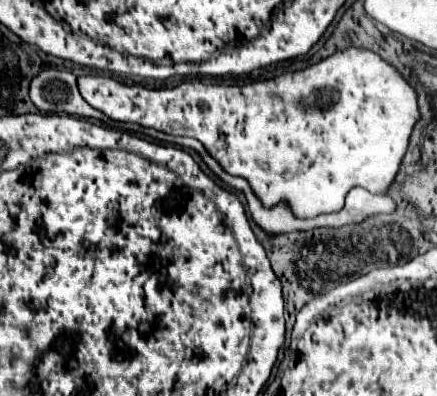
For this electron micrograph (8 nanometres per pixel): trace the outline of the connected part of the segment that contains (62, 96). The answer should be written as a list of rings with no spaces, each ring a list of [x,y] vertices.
[[[45,69],[31,81],[31,101],[43,113],[69,113],[103,121],[105,115],[93,109],[77,89],[77,77],[71,71]]]

